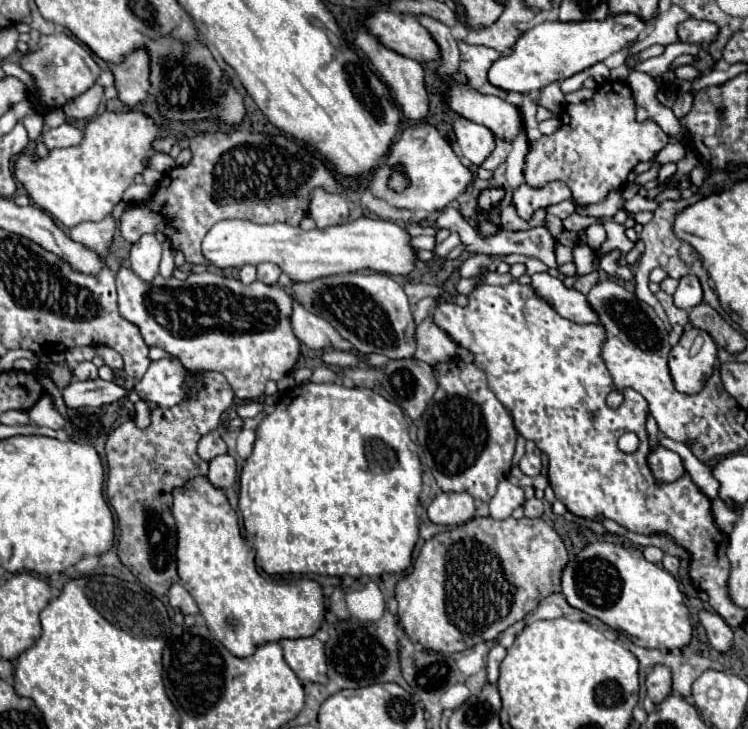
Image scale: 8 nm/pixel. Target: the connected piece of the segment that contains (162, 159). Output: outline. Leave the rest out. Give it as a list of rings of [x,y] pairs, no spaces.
[[[156,153],[156,155],[150,157],[148,165],[150,165],[152,169],[160,171],[160,173],[168,173],[172,167],[176,167],[176,161],[174,161],[170,155],[166,155],[166,153]]]

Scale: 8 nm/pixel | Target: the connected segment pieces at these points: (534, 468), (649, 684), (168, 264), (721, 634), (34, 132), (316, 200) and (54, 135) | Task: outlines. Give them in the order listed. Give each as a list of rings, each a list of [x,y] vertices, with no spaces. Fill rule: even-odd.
[[[532,451],[532,453],[526,453],[522,459],[520,459],[520,469],[522,469],[522,473],[524,475],[528,475],[528,477],[534,477],[534,475],[538,475],[540,473],[540,457]]]
[[[656,665],[648,675],[646,675],[646,691],[648,697],[658,705],[662,699],[668,697],[672,687],[672,673],[664,665]]]
[[[170,241],[164,243],[164,255],[162,255],[162,263],[160,263],[160,275],[162,277],[172,277],[174,273],[174,247],[170,245]]]
[[[706,609],[698,613],[698,619],[700,619],[700,625],[706,629],[708,641],[714,645],[714,649],[724,653],[732,643],[732,631],[726,625],[726,621],[716,611],[706,611]]]
[[[30,113],[30,115],[26,115],[24,119],[22,119],[22,125],[26,127],[26,131],[28,131],[28,137],[32,139],[32,141],[36,141],[38,137],[40,137],[40,133],[42,133],[42,129],[44,129],[44,121],[42,121],[42,115],[40,113]]]
[[[314,189],[308,215],[316,221],[318,229],[330,225],[342,225],[344,221],[348,221],[348,199],[338,193],[326,193],[324,189]]]
[[[62,123],[60,127],[54,127],[54,129],[46,129],[42,133],[42,141],[48,149],[56,149],[56,147],[70,147],[70,145],[78,145],[82,139],[82,131],[68,125],[68,123]]]

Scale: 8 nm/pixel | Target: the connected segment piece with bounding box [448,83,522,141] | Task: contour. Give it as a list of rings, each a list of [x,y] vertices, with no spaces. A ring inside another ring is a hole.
[[[448,83],[448,105],[458,115],[474,123],[486,125],[496,137],[514,141],[520,135],[520,111],[500,97],[482,95],[470,85]]]

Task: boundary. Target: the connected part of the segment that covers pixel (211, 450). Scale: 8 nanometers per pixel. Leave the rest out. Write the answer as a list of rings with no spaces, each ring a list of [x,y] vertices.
[[[208,433],[208,435],[204,435],[200,439],[200,443],[198,443],[198,455],[204,461],[210,461],[216,455],[222,455],[222,453],[226,453],[226,443],[224,443],[222,437],[218,437],[214,433]]]

